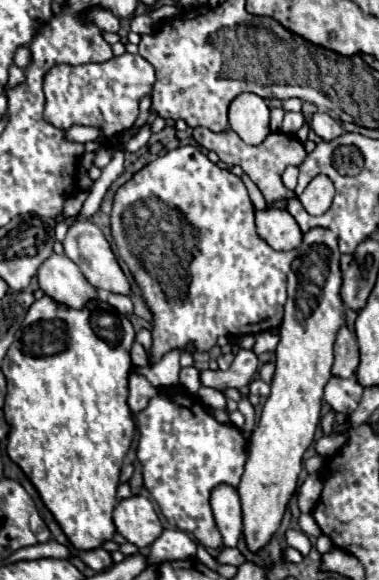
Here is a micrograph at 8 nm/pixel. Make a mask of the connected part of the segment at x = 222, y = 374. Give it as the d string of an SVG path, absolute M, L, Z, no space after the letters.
M239 349L229 371L211 371L211 369L201 371L201 383L205 387L215 387L221 391L225 391L227 387L243 389L251 383L257 371L259 371L259 357L255 355L255 351Z

